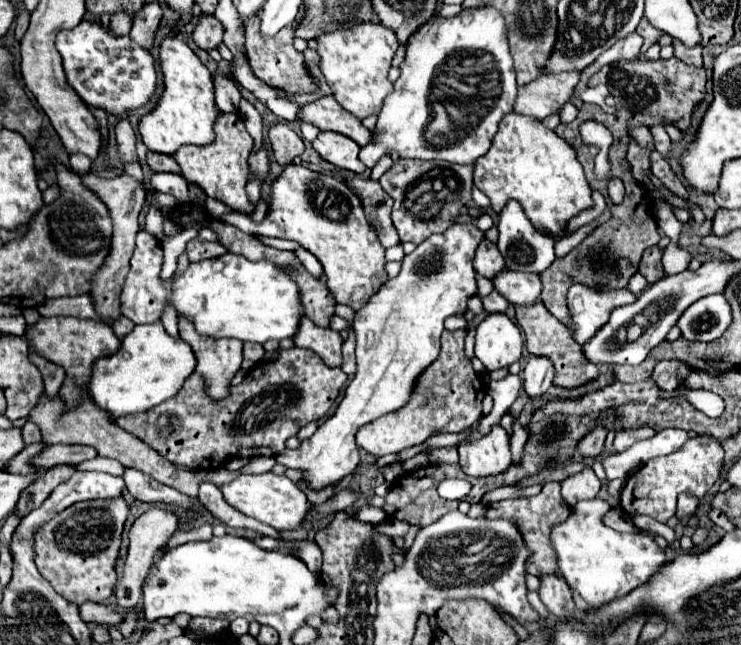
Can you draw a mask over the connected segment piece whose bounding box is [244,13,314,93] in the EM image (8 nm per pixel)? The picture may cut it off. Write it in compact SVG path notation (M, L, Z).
M256 13L256 17L252 17L244 23L244 27L246 27L246 57L250 61L254 75L258 75L258 79L262 79L264 83L270 83L272 87L282 87L290 93L314 91L314 83L304 69L304 57L302 57L300 51L296 51L292 47L292 41L294 41L292 25L284 27L272 39L264 39L258 31L258 25L260 25L260 13Z

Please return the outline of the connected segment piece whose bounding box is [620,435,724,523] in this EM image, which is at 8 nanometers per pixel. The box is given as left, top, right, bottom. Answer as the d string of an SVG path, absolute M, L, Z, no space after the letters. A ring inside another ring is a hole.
M696 435L688 439L678 451L670 455L660 455L642 465L626 481L626 495L622 495L622 509L628 515L650 515L652 519L666 523L676 513L676 499L680 493L692 493L696 499L702 499L706 491L718 481L720 469L724 463L722 445L708 435Z

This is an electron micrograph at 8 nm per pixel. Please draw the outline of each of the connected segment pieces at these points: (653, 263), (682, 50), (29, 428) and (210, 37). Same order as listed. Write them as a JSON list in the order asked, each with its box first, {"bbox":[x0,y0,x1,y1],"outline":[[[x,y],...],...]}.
[{"bbox":[638,245,664,285],"outline":[[[658,245],[650,247],[644,251],[638,273],[646,277],[646,281],[652,285],[654,281],[664,277],[664,269],[662,269],[662,249]]]},{"bbox":[672,39,702,67],"outline":[[[676,39],[672,41],[672,45],[674,45],[674,55],[680,59],[680,61],[684,61],[684,63],[688,63],[688,65],[694,65],[694,67],[702,67],[702,45],[698,45],[698,47],[686,47],[684,43],[678,43]]]},{"bbox":[22,421,40,445],"outline":[[[26,421],[26,425],[22,427],[22,439],[24,439],[26,445],[38,443],[38,441],[40,441],[40,431],[38,431],[38,427],[36,427],[34,423],[28,423],[28,421]]]},{"bbox":[194,15,224,49],"outline":[[[206,15],[206,17],[200,17],[196,29],[194,29],[194,43],[200,47],[200,49],[218,49],[218,45],[222,43],[222,37],[224,37],[224,27],[222,23],[214,17],[214,15]]]}]

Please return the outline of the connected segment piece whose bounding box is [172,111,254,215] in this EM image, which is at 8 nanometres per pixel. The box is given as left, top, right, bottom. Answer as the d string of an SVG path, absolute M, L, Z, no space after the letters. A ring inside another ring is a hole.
M218 111L218 119L214 123L214 133L216 133L214 143L202 145L202 147L196 147L196 145L180 147L172 157L180 165L182 175L188 181L198 183L208 197L214 197L214 199L226 203L234 211L242 211L242 213L250 215L254 211L254 205L248 201L244 185L246 185L246 175L248 175L248 157L252 151L252 137L246 131L246 127L236 111L234 113Z

